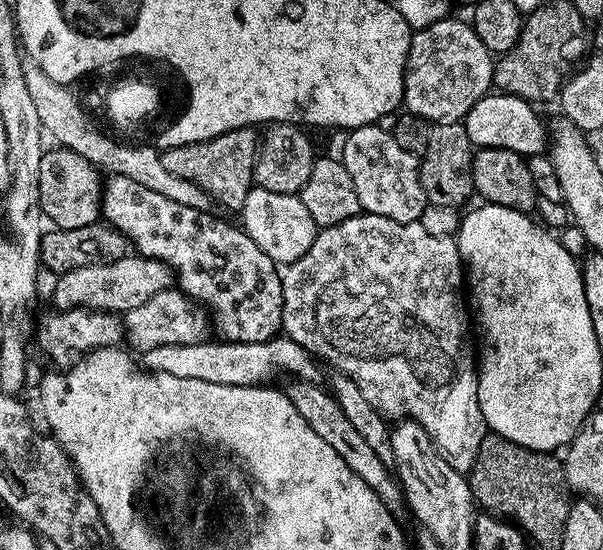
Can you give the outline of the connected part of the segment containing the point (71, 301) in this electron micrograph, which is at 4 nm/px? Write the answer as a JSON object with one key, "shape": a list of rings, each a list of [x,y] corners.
{"shape":[[[129,254],[118,262],[106,262],[105,264],[95,264],[94,266],[82,266],[82,270],[70,270],[61,272],[55,277],[56,285],[52,288],[52,300],[57,309],[66,308],[88,308],[92,312],[110,312],[113,314],[123,314],[142,306],[142,302],[150,302],[154,294],[162,290],[173,287],[174,273],[171,268],[167,268],[161,260],[152,260],[149,256],[139,254]]]}

